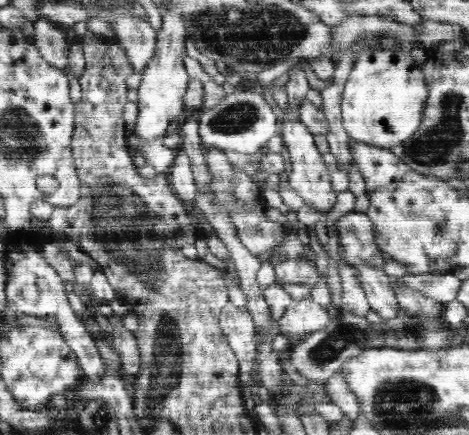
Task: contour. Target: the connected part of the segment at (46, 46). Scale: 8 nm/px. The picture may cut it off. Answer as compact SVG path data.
M39 18L34 24L34 31L32 34L32 41L34 45L38 47L40 56L53 67L60 70L64 70L69 61L69 46L70 43L66 42L66 36L62 29L54 27L54 24L50 24L50 20Z

